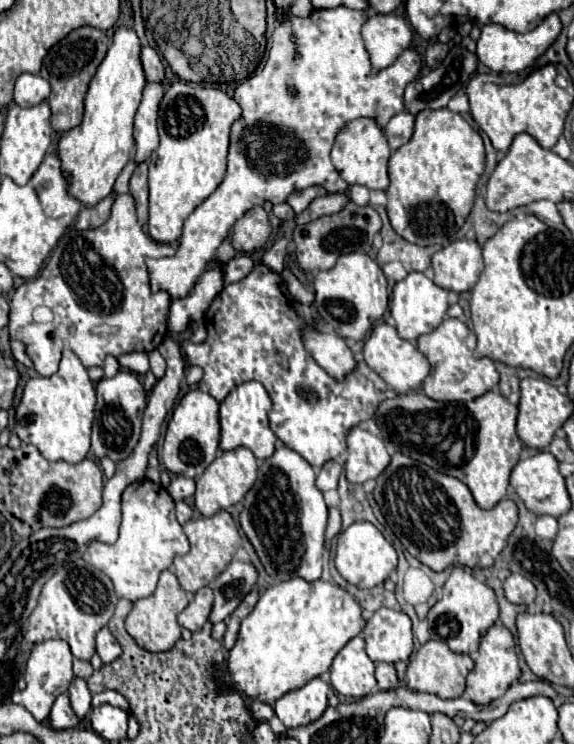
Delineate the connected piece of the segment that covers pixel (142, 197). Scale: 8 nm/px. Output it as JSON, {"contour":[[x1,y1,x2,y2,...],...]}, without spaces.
{"contour":[[139,164,131,176,129,182,129,192,135,198,135,206,137,206,137,214,139,214,139,224,145,226,147,224,147,196,149,196,149,188,147,188,147,164]]}

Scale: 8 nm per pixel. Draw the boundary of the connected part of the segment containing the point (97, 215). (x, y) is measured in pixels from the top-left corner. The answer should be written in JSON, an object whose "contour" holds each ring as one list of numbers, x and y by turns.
{"contour":[[115,194,103,198,101,202,97,202,91,208,83,208,83,212,79,212,79,218,75,222,75,230,89,230,89,228,101,226,109,218,113,200,115,200]]}

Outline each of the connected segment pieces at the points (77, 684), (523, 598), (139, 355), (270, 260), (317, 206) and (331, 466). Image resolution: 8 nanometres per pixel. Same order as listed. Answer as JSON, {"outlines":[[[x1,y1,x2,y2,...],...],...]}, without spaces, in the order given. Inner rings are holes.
{"outlines":[[[75,678,69,686,69,696,71,696,71,706,77,712,77,716,87,716,91,710,91,692,87,688,87,680]],[[509,574,509,578,503,584,505,590,505,598,511,604,533,604,535,600,535,588,529,580,525,580,525,576,517,576,517,574]],[[129,352,129,354,123,354,119,358,119,364,123,368,129,368,133,372,139,372,139,374,145,374,149,370,149,358,147,354,143,352]],[[279,238,263,256,263,262,275,270,275,272,281,272,283,270,283,264,285,264,285,254,287,254,287,248,289,248,291,240,289,238]],[[345,192,339,194,325,194,321,198,315,198,309,208,301,214,297,214,297,224,307,224,313,222,321,216,329,216,329,214,337,214,339,210,345,208,345,204,349,202,349,196]],[[337,460,325,462,325,464,319,468,319,474,317,474,317,488,319,488,321,492,335,490,335,488,337,488,337,480,339,480,339,476,341,476,341,470,343,470,343,466,341,466]]]}

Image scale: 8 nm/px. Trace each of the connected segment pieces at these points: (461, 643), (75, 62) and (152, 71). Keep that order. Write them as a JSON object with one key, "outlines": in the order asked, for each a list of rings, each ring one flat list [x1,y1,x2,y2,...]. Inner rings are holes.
{"outlines":[[[461,566,453,568,451,576,443,586,443,596,435,602,435,606,427,614,433,640,441,640,453,652,469,654,473,658,477,654,481,636,487,632,487,628,495,624,497,618,499,618,499,606,495,600,495,592]],[[81,26,75,28,71,34,67,34,61,42,57,42,45,56,43,66,49,72,51,82,51,96,47,98,51,106,51,126,57,132,67,132,81,124,83,118,83,98,89,86,89,80,93,78,93,72,105,58,105,52,109,48,109,38,103,30,93,26]],[[151,46,143,48,141,62,143,62,147,82,163,82,165,80,165,66,163,66,159,54]]]}

